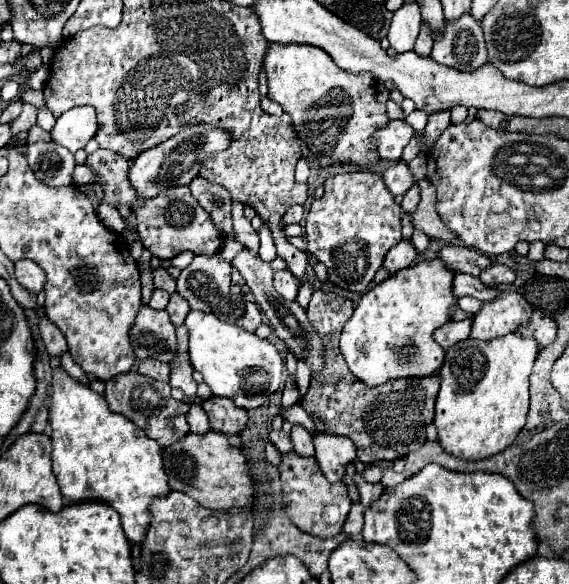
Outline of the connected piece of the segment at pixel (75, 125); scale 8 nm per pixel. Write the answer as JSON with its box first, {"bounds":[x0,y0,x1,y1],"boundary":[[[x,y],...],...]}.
{"bounds":[50,106,96,154],"boundary":[[[80,106],[64,112],[50,132],[52,140],[68,148],[72,154],[84,148],[94,134],[96,134],[96,112],[90,106]]]}

